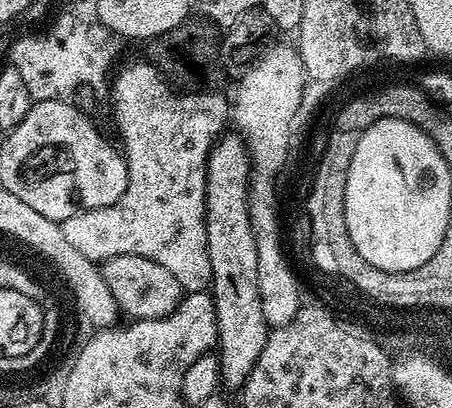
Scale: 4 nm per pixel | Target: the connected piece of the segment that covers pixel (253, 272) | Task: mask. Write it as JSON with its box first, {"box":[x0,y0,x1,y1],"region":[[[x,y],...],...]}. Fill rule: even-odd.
{"box":[206,134,270,389],"region":[[[224,134],[212,146],[212,152],[208,155],[208,169],[206,170],[206,200],[208,210],[206,212],[206,232],[208,234],[208,253],[210,254],[210,264],[212,266],[212,282],[210,291],[212,299],[216,302],[216,324],[220,328],[218,337],[218,359],[220,362],[220,383],[226,389],[243,389],[244,383],[250,378],[254,366],[258,362],[258,356],[262,354],[262,346],[266,346],[270,325],[266,322],[266,314],[262,314],[262,294],[258,294],[258,246],[254,238],[254,230],[250,222],[250,210],[248,209],[248,181],[252,178],[252,158],[248,155],[248,146],[244,142],[244,137],[239,134]]]}

